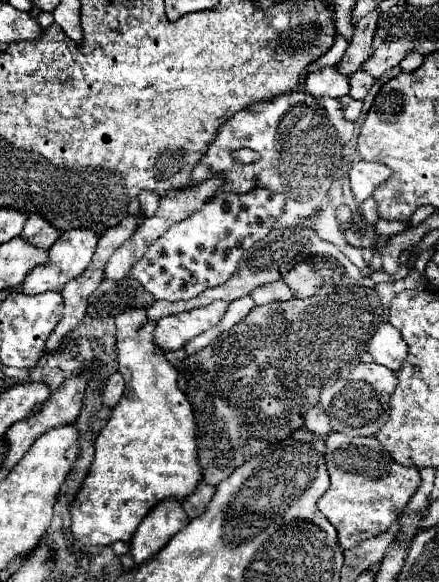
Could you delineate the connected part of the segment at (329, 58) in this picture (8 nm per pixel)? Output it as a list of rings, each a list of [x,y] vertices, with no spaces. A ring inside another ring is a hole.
[[[336,32],[336,40],[334,40],[332,48],[330,48],[326,54],[322,54],[316,62],[312,62],[312,64],[308,66],[308,70],[300,76],[300,82],[298,82],[298,84],[302,84],[304,78],[306,78],[310,72],[314,72],[314,70],[320,70],[320,68],[326,68],[326,66],[334,66],[334,64],[338,64],[340,58],[342,58],[344,52],[346,52],[346,46],[348,46],[346,38],[342,38],[342,36]]]

